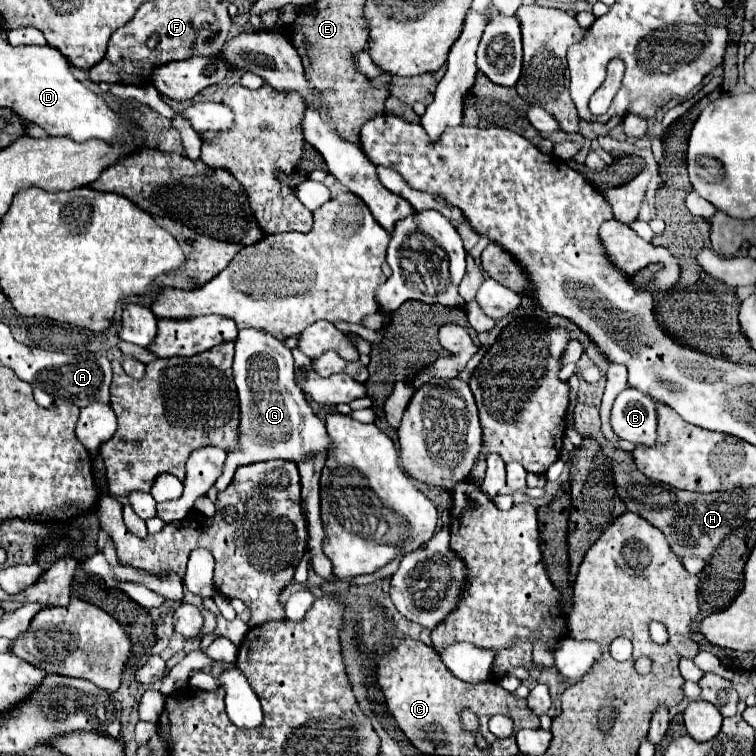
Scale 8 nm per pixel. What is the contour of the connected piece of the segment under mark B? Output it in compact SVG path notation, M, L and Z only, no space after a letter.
M626 388L618 394L612 406L612 428L614 432L632 444L656 446L658 444L658 416L650 396Z

